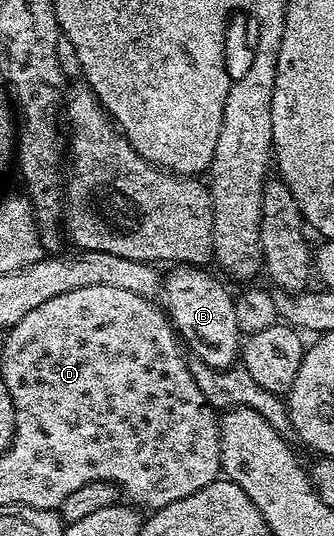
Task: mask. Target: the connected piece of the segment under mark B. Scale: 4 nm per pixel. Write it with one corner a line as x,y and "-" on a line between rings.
180,263
172,268
175,269
168,276
166,273
161,284
162,303
171,317
171,325
196,359
214,368
232,367
241,352
241,333
237,326
233,292
221,281
214,280
206,267

